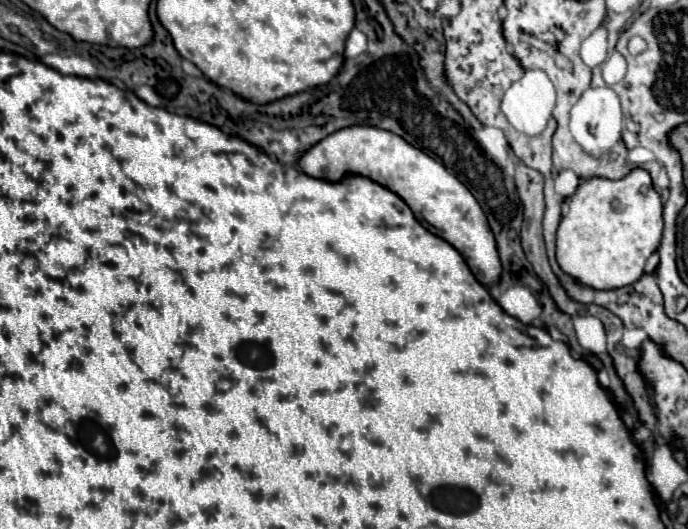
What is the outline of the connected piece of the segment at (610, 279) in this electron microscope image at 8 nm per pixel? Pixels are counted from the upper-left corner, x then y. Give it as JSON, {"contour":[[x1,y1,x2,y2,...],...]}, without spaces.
{"contour":[[642,168,632,170,622,180,590,178,578,186,578,190,574,192,568,204,568,214,562,218,558,226,558,236,556,236,556,260,568,276,572,276,582,286,590,286,596,290,622,288,642,278,644,264,650,258,650,254,656,252,664,226,660,196,654,190,642,192,644,186,650,188,652,182,650,182,650,174]]}

